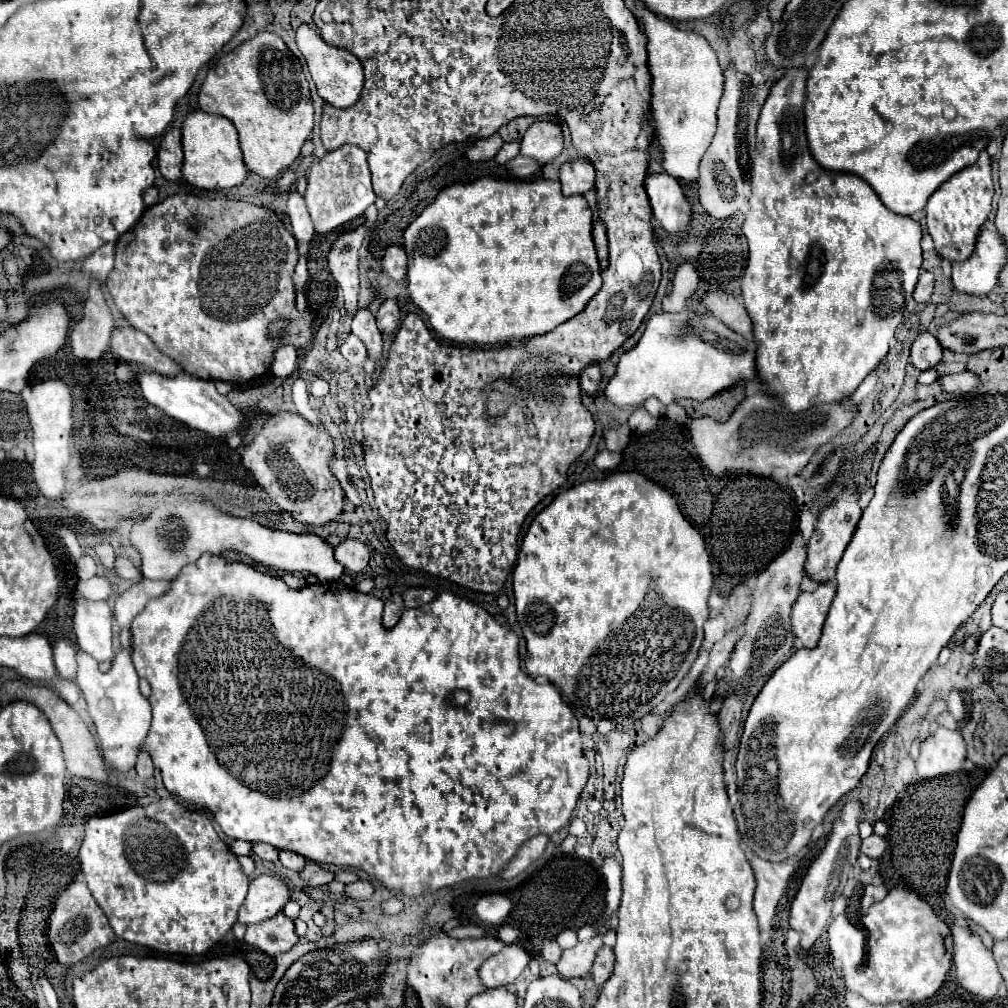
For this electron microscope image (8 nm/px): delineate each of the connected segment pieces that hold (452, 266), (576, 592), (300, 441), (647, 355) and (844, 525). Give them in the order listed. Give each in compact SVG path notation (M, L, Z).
M481 177L473 183L455 183L445 187L435 201L405 229L403 233L403 249L407 253L407 291L415 307L419 307L433 327L433 331L449 341L457 343L477 343L477 345L503 345L513 341L523 341L527 337L545 335L553 331L557 325L565 323L567 319L575 317L579 311L585 309L589 299L595 295L595 291L601 287L601 275L599 275L599 263L593 247L593 213L587 205L587 201L581 195L565 197L561 195L561 183L553 179L491 179Z
M623 471L623 473L609 473L601 481L585 481L571 489L561 491L549 507L545 507L531 523L529 531L523 537L521 551L515 561L513 569L513 591L515 591L515 607L517 607L517 621L523 629L527 639L527 661L525 667L531 677L545 675L561 693L567 697L569 707L575 713L589 715L593 719L611 719L621 725L629 725L643 715L647 715L653 707L657 707L667 693L675 691L691 669L693 661L697 659L701 641L703 641L703 623L707 621L707 597L713 585L711 563L705 551L703 537L685 521L681 515L675 499L643 477L641 473Z
M289 411L275 413L267 417L253 441L245 445L241 459L269 497L299 523L319 527L335 521L343 513L345 491L331 471L335 443L323 425L313 425L301 415Z
M693 311L657 313L647 321L637 345L619 357L615 375L607 381L603 395L615 407L637 407L649 397L657 397L663 405L671 405L681 399L705 401L745 379L755 379L753 341L743 339L711 315Z
M845 491L841 493L833 503L829 503L817 517L817 525L815 531L807 543L807 561L805 561L805 571L807 575L817 581L817 583L825 583L825 581L833 581L835 579L835 569L837 563L841 561L841 555L847 547L847 543L851 541L851 535L855 531L855 525L861 517L861 507L859 507L859 495Z

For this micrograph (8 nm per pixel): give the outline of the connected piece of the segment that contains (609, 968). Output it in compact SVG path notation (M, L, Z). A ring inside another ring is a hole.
M601 947L597 951L597 957L595 957L595 965L593 965L593 981L601 987L613 973L613 949L611 947Z

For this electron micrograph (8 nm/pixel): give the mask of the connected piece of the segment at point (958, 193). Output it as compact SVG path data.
M987 149L979 153L977 163L961 169L951 179L947 179L927 201L927 231L933 237L935 251L949 261L963 261L973 253L975 239L981 231L981 225L991 213L993 199L993 181L991 181L991 157Z

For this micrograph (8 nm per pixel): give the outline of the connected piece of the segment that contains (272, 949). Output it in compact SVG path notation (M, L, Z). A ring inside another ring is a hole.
M279 911L275 917L263 923L249 925L245 933L245 941L249 945L259 947L267 955L277 955L289 951L299 941L299 937L295 935L293 919L289 919L283 911Z

